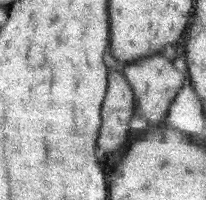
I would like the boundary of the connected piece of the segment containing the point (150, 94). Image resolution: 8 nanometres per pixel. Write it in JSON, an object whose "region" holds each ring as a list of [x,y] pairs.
{"region":[[[161,53],[153,55],[153,57],[147,57],[147,59],[139,59],[139,61],[131,63],[131,65],[125,65],[123,73],[127,75],[129,83],[135,87],[137,113],[143,115],[145,119],[149,119],[151,125],[157,125],[157,123],[165,125],[167,117],[169,117],[169,111],[171,111],[171,105],[177,99],[179,91],[183,89],[183,85],[187,81],[187,75],[177,69],[175,61],[167,59]]]}

